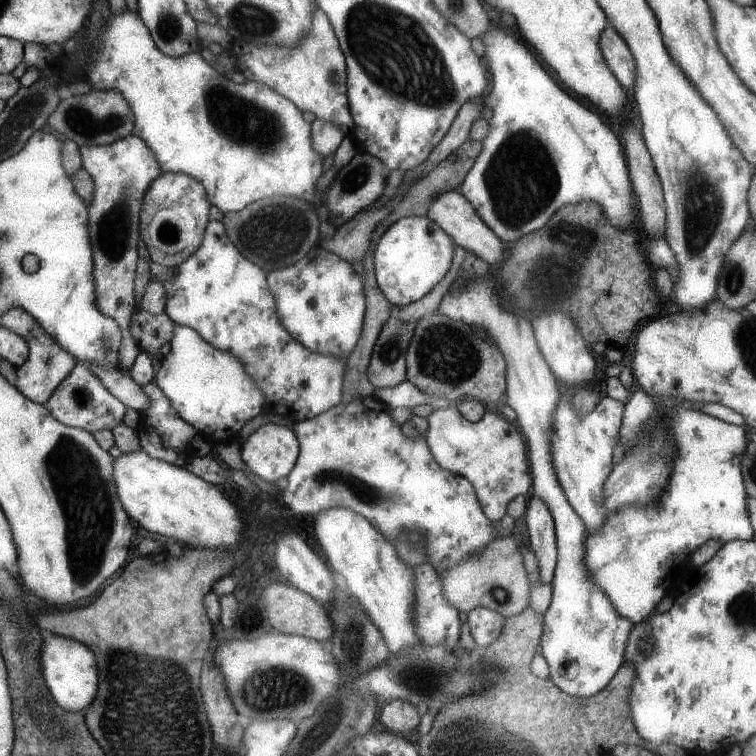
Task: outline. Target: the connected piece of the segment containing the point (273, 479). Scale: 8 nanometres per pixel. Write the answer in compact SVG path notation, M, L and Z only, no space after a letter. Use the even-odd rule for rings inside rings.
M268 423L255 430L241 445L241 457L247 468L262 480L276 484L293 471L300 458L300 441L297 433L287 426Z

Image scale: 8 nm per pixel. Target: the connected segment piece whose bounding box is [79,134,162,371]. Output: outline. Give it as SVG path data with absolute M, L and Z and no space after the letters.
M132 134L109 145L80 146L82 167L94 180L94 196L88 207L88 232L94 258L94 284L96 284L96 308L114 318L121 328L122 346L120 369L130 371L140 350L130 334L133 323L136 296L134 296L134 274L138 260L138 216L142 198L162 173L154 152L146 142Z

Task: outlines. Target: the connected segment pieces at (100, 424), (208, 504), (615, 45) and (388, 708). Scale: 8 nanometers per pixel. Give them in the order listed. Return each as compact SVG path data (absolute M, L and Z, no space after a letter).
M78 362L73 371L65 378L57 390L50 395L45 407L53 414L56 420L70 427L82 428L88 432L97 430L112 430L116 424L122 424L127 407L110 392L98 376L85 362Z
M143 450L120 454L114 460L114 486L118 490L118 500L132 520L136 520L142 528L151 534L162 534L172 541L180 541L193 548L234 548L242 540L242 530L246 528L242 520L242 512L207 480L204 480L190 469L163 460L154 460Z
M612 26L602 32L601 50L602 56L606 56L606 64L610 64L610 72L613 72L627 91L631 91L637 83L637 66L634 68L634 58L628 46Z
M392 700L380 710L380 720L387 730L412 738L420 723L418 709L405 700Z

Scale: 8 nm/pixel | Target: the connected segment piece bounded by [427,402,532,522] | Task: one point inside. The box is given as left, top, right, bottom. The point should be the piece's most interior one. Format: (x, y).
(490, 452)

